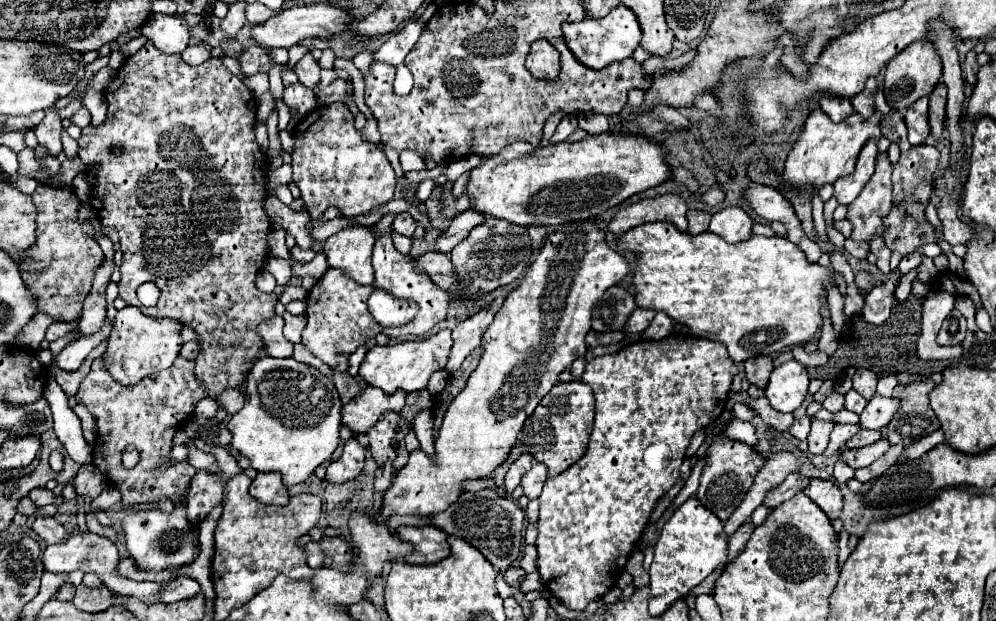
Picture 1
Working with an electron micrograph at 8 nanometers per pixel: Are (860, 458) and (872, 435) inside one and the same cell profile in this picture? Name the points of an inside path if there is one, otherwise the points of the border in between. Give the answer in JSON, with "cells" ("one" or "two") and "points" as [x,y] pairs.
{"cells":"two","points":[[844,448],[865,448],[866,446],[870,446],[870,444],[877,442],[878,440],[880,440],[880,438],[883,438]]}

